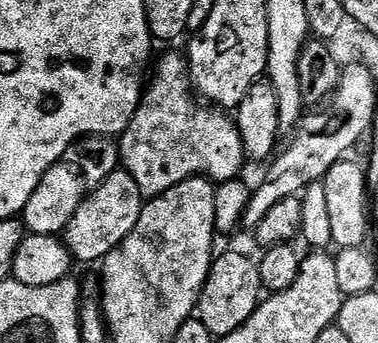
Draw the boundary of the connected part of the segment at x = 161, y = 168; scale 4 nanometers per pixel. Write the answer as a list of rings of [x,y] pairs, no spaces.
[[[167,54],[157,62],[154,63],[153,73],[146,83],[139,111],[118,139],[122,169],[131,174],[133,180],[137,180],[137,188],[141,188],[144,199],[147,200],[160,198],[169,188],[181,184],[187,178],[209,178],[216,184],[236,181],[242,175],[239,173],[243,170],[243,162],[248,161],[236,119],[222,109],[212,108],[202,101],[199,103],[191,99],[193,81],[188,59],[184,55],[182,58],[179,54]]]

